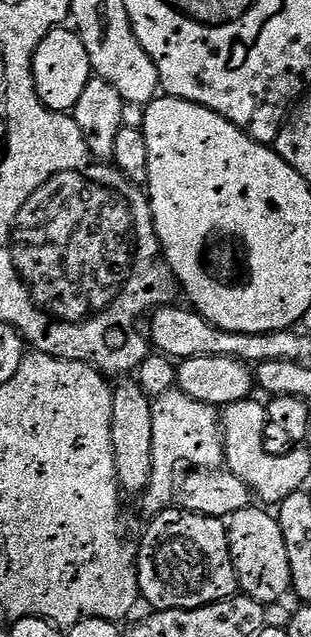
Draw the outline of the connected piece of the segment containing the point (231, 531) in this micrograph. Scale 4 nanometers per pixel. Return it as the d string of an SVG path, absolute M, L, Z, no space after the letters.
M263 507L237 511L229 519L227 538L242 596L257 599L264 607L280 604L292 588L289 551L285 551L285 535L281 535L278 516Z

